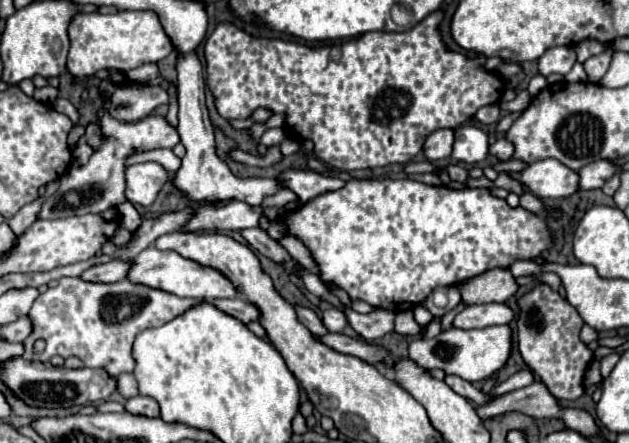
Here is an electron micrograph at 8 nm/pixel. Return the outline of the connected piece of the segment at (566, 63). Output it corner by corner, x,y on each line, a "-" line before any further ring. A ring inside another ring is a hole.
553,47
553,49
547,49
545,55
539,59
539,73
545,77
551,73
567,75
575,65
575,61
577,57
573,47

